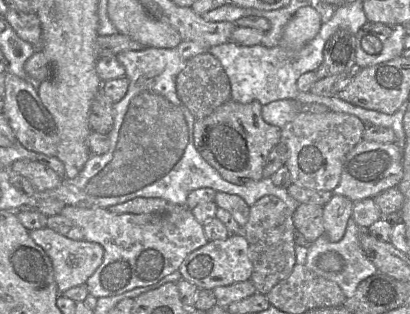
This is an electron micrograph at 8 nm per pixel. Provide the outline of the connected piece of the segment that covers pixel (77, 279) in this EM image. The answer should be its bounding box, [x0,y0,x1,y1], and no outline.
[29,227,104,295]

